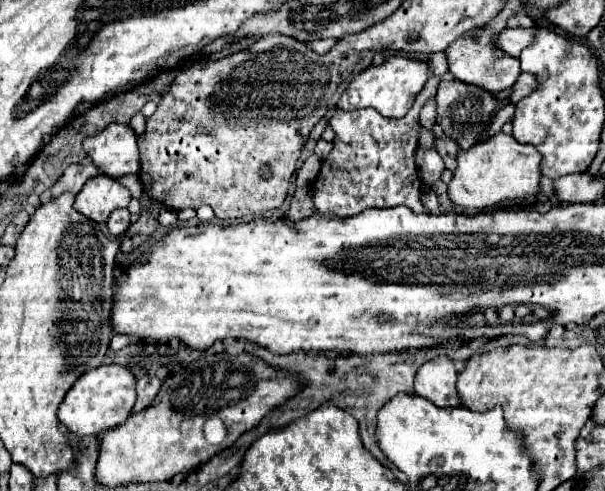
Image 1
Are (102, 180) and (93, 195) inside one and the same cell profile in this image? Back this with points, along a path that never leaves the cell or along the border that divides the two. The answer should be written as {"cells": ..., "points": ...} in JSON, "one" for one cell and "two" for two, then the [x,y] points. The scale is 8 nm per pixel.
{"cells":"one","points":[[98,192]]}

